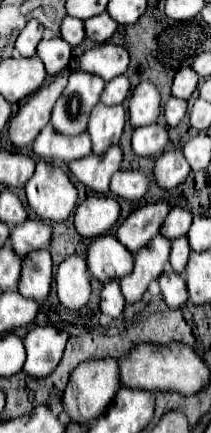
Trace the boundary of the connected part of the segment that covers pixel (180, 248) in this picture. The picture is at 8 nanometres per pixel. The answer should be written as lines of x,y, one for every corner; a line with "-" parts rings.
177,238
171,242
171,268
177,272
177,274
183,274
185,272
185,264
189,260
189,254
191,254
191,248
189,248
189,242
183,238

